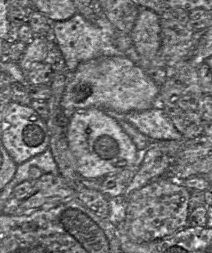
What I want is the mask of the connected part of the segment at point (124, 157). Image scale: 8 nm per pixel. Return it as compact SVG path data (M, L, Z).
M99 108L77 110L68 119L66 136L69 149L76 161L77 172L84 179L102 179L119 173L125 168L134 166L138 158L139 150L121 128L118 120L108 116Z

